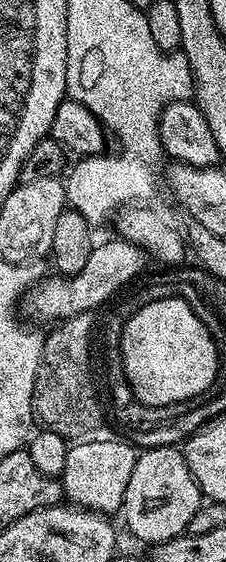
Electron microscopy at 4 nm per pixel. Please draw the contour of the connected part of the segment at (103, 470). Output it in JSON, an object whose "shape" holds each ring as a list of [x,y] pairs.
{"shape":[[[115,437],[112,440],[73,443],[68,460],[64,460],[60,479],[63,495],[81,509],[107,516],[117,515],[122,509],[124,492],[128,488],[128,480],[132,480],[132,468],[136,468],[139,455],[139,451],[129,441],[126,442]]]}

